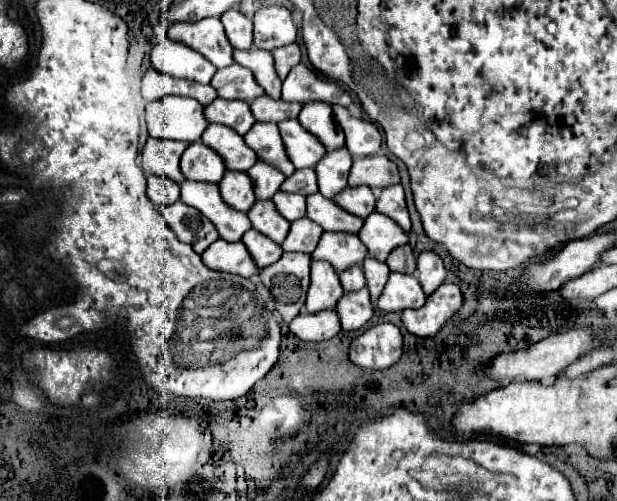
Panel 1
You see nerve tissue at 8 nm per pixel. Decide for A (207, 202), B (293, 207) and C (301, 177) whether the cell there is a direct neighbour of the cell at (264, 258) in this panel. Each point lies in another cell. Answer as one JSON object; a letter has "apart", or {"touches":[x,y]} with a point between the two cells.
{"A":{"touches":[244,233]},"B":"apart","C":"apart"}

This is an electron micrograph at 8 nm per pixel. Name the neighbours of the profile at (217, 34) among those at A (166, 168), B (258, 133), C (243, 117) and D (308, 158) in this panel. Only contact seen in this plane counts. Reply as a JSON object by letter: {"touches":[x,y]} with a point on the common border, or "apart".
{"A":"apart","B":"apart","C":"apart","D":"apart"}

